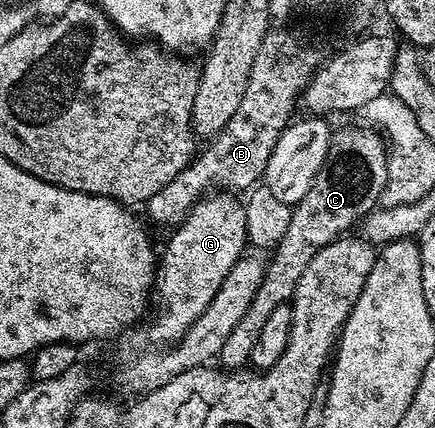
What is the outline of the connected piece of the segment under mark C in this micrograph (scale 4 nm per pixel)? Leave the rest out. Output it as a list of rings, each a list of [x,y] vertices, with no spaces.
[[[356,125],[350,130],[338,129],[334,133],[325,167],[315,178],[315,184],[311,184],[311,192],[307,192],[307,196],[303,196],[303,200],[292,207],[287,232],[275,247],[273,260],[268,261],[265,279],[261,281],[251,308],[243,314],[243,320],[235,326],[223,344],[219,362],[226,371],[232,372],[250,365],[252,349],[260,340],[260,330],[267,316],[292,299],[299,284],[299,276],[303,276],[315,252],[323,249],[328,242],[352,231],[349,229],[353,225],[354,229],[367,215],[378,209],[381,193],[387,184],[387,143],[376,129]]]

